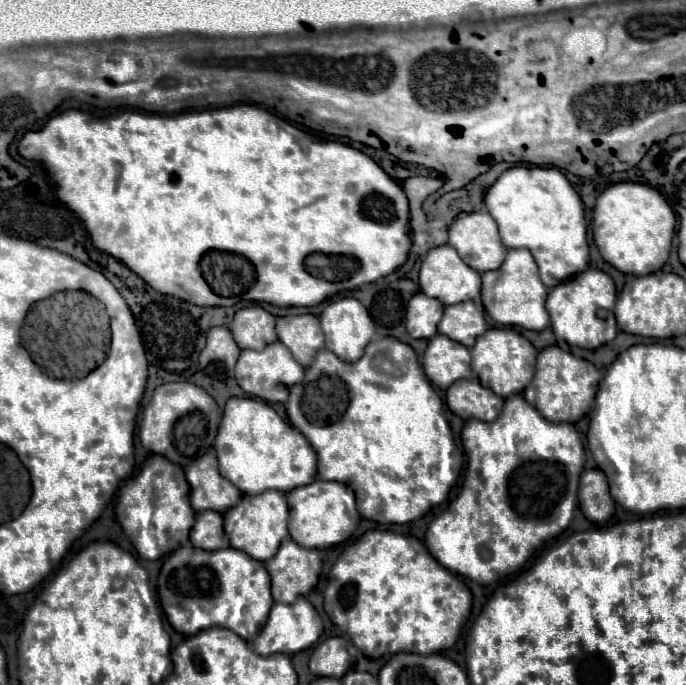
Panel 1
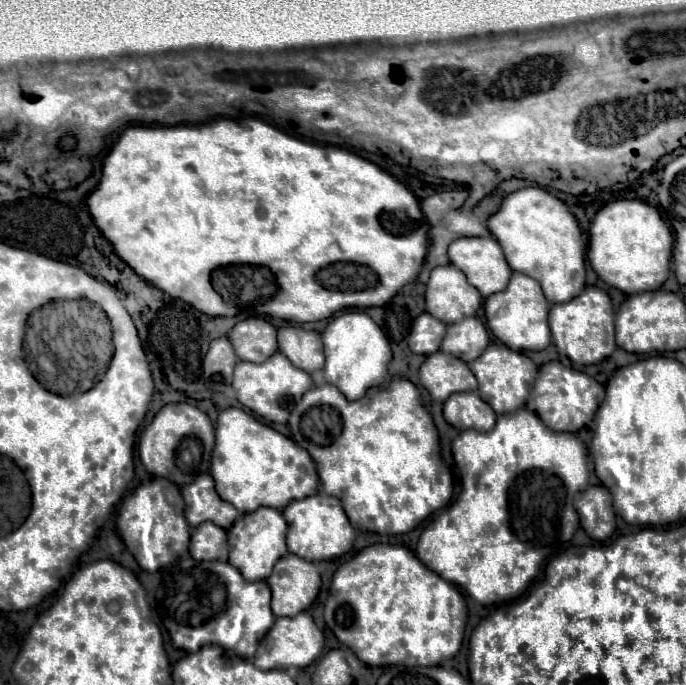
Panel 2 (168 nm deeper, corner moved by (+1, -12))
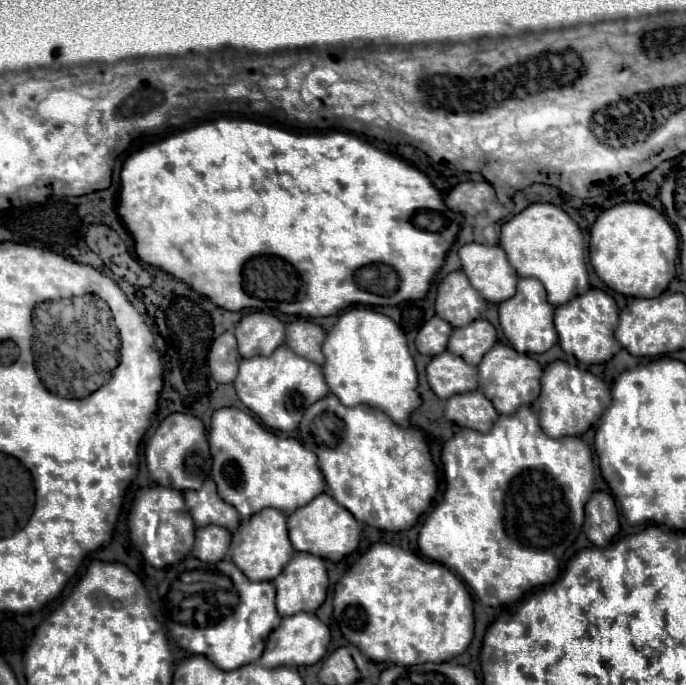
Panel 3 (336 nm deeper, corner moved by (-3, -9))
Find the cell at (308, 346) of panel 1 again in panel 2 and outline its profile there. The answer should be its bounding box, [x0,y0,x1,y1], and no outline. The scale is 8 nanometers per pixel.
[279,328,323,374]

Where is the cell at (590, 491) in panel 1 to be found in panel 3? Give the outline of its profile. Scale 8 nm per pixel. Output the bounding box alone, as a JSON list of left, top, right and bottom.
[583,491,619,545]

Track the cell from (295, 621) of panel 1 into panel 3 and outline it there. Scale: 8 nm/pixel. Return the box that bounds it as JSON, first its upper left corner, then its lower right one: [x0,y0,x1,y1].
[259,613,331,667]

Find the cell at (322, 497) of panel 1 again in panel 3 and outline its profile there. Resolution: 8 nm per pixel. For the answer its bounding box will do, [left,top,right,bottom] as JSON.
[287,493,361,561]

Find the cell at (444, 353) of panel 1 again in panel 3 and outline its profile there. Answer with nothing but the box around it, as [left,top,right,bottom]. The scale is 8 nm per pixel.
[427,351,479,399]

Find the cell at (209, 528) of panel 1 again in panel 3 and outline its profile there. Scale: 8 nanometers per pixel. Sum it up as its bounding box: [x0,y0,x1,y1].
[193,525,231,563]

